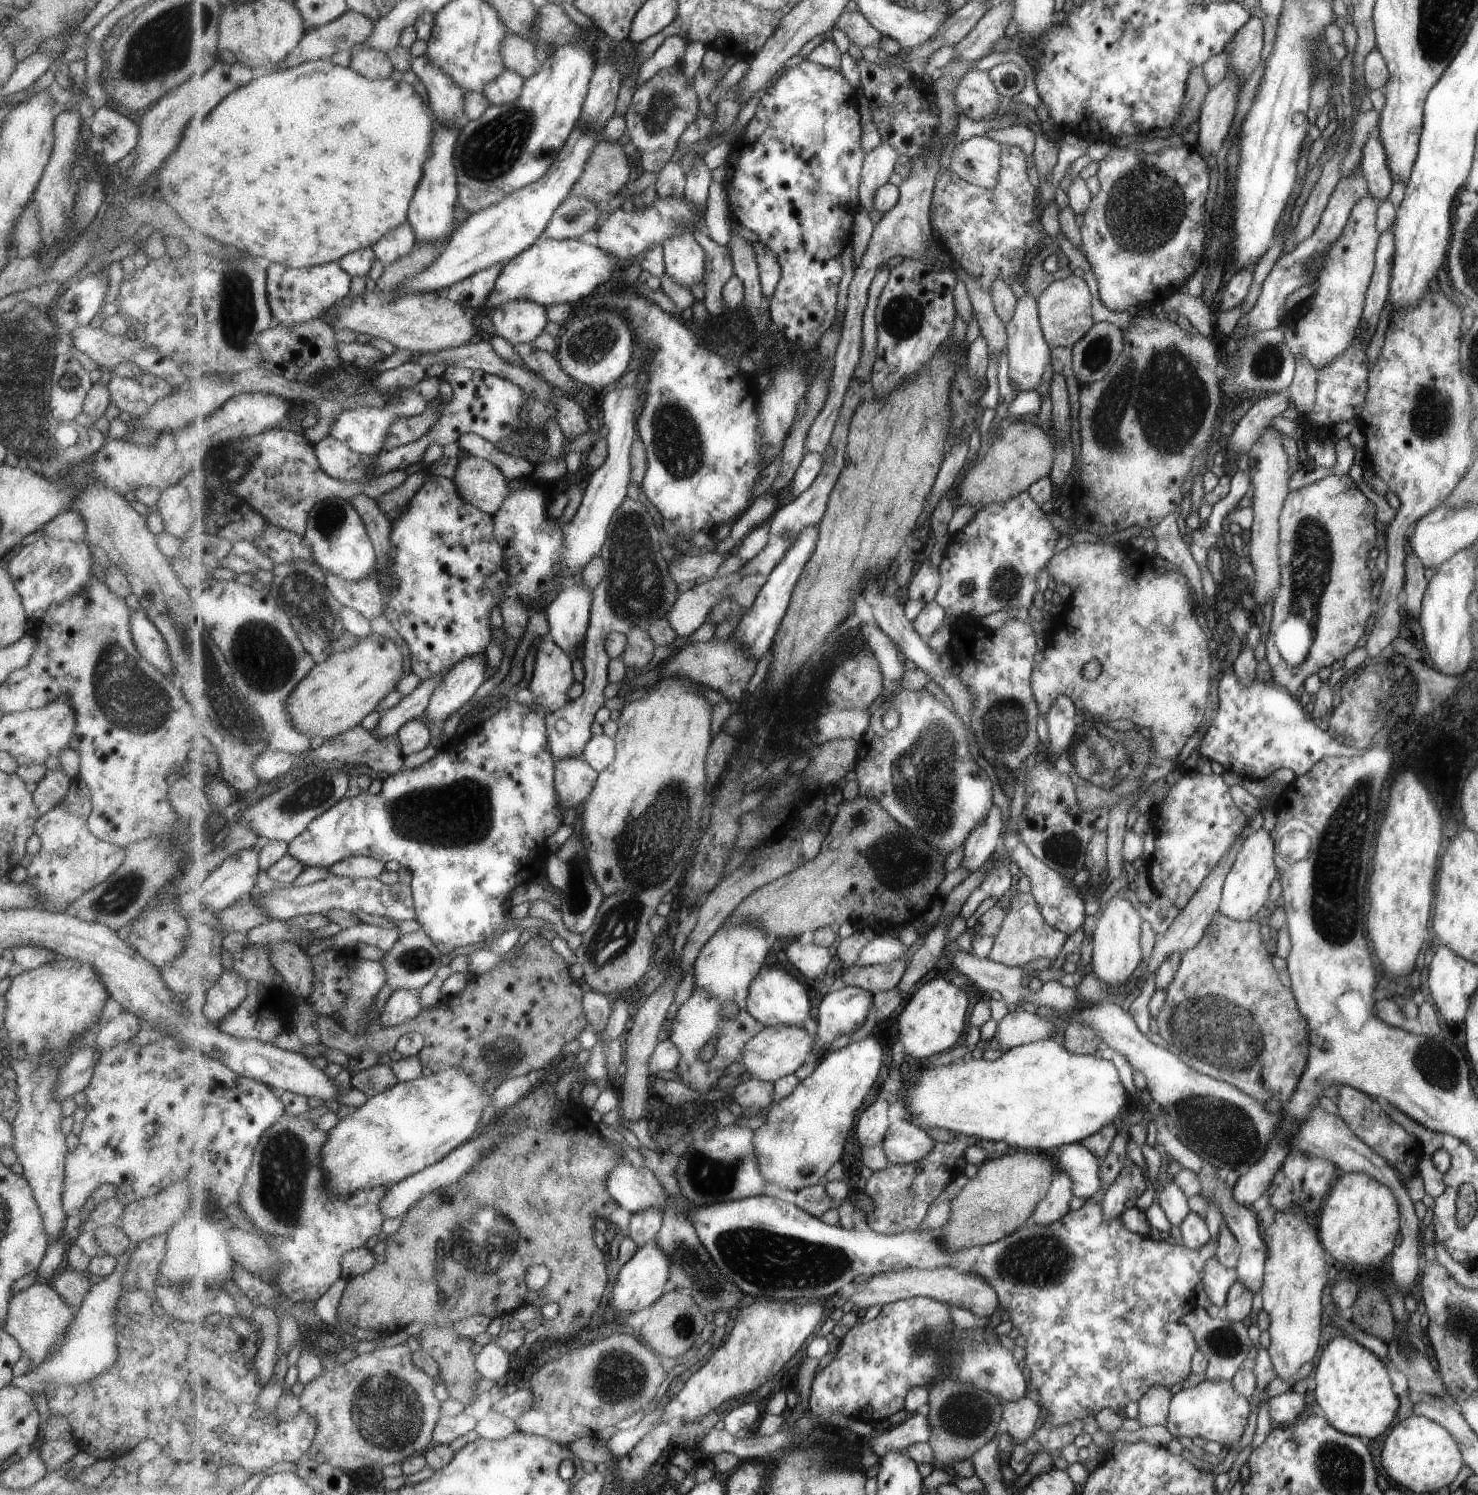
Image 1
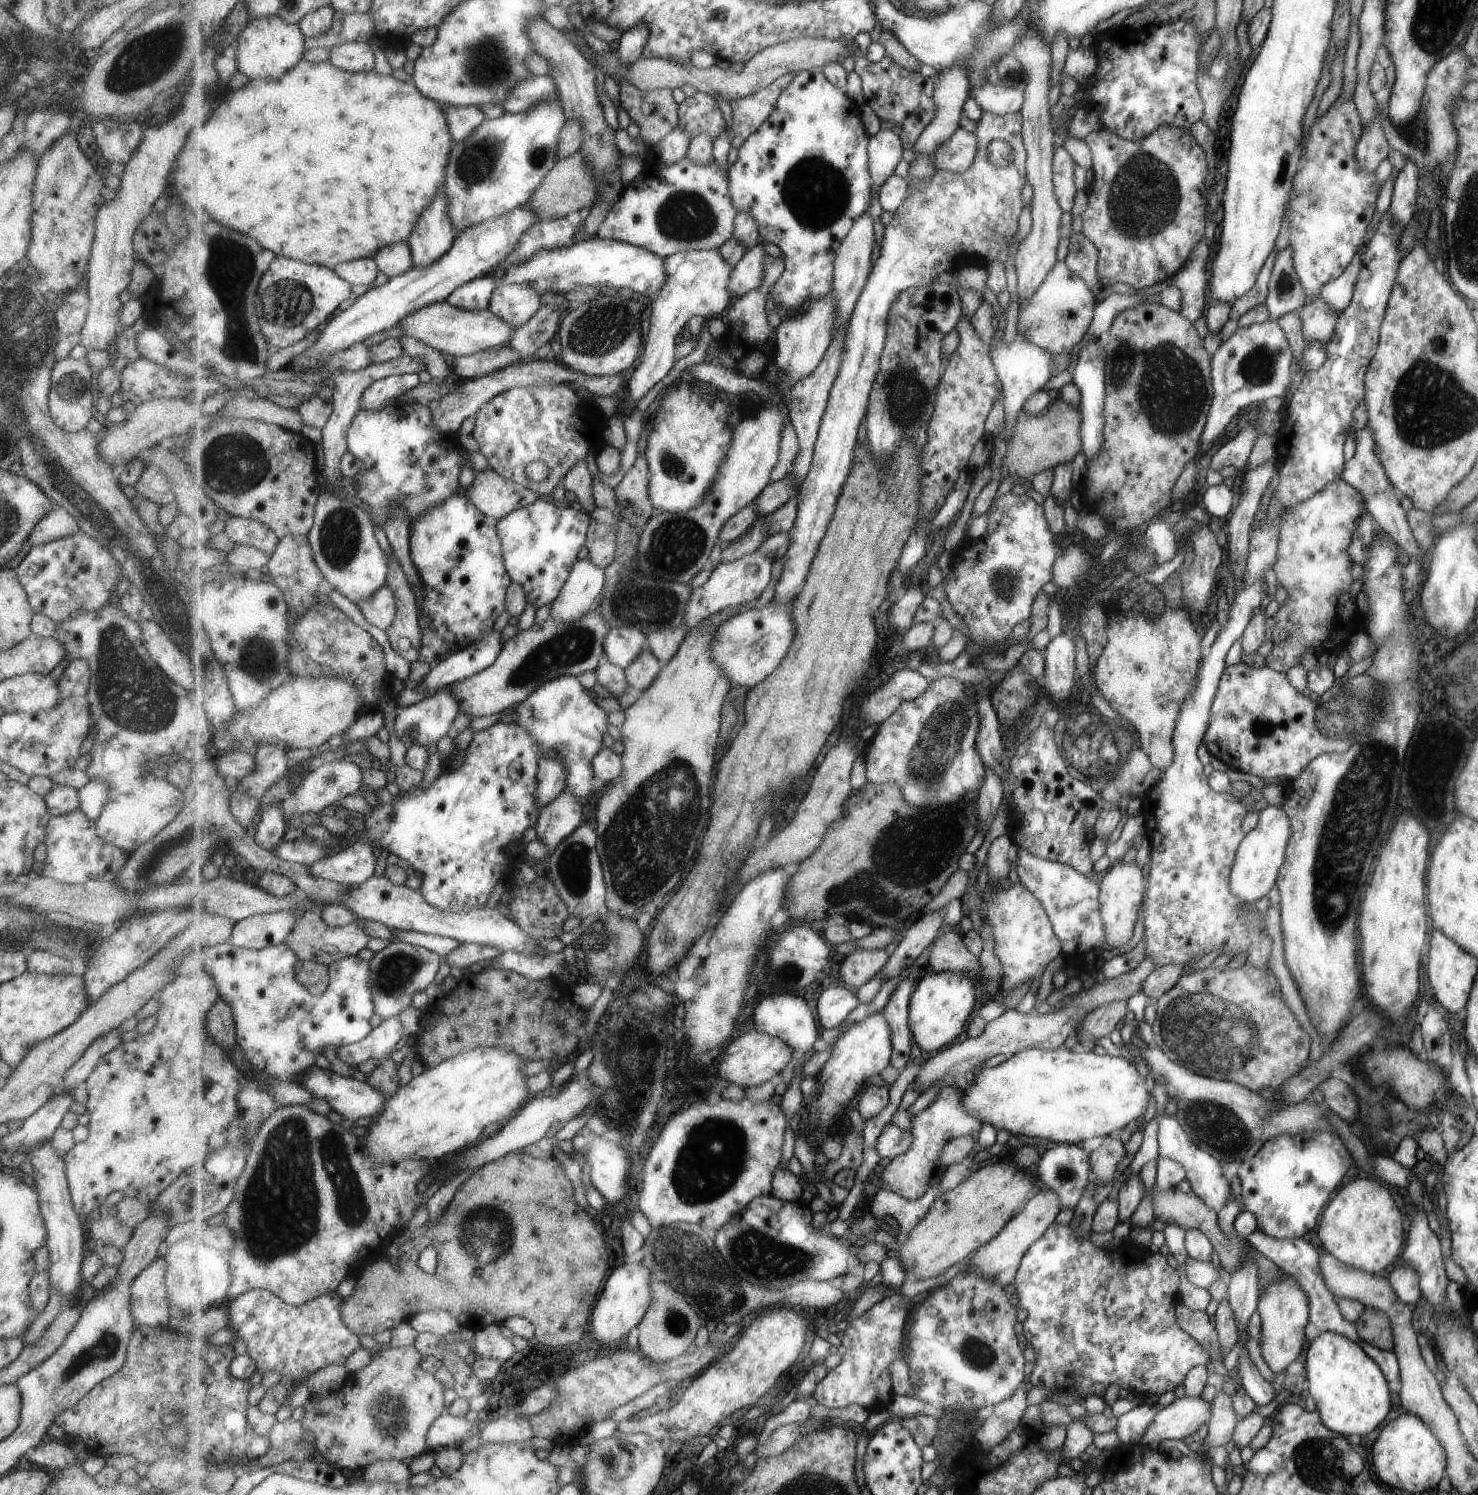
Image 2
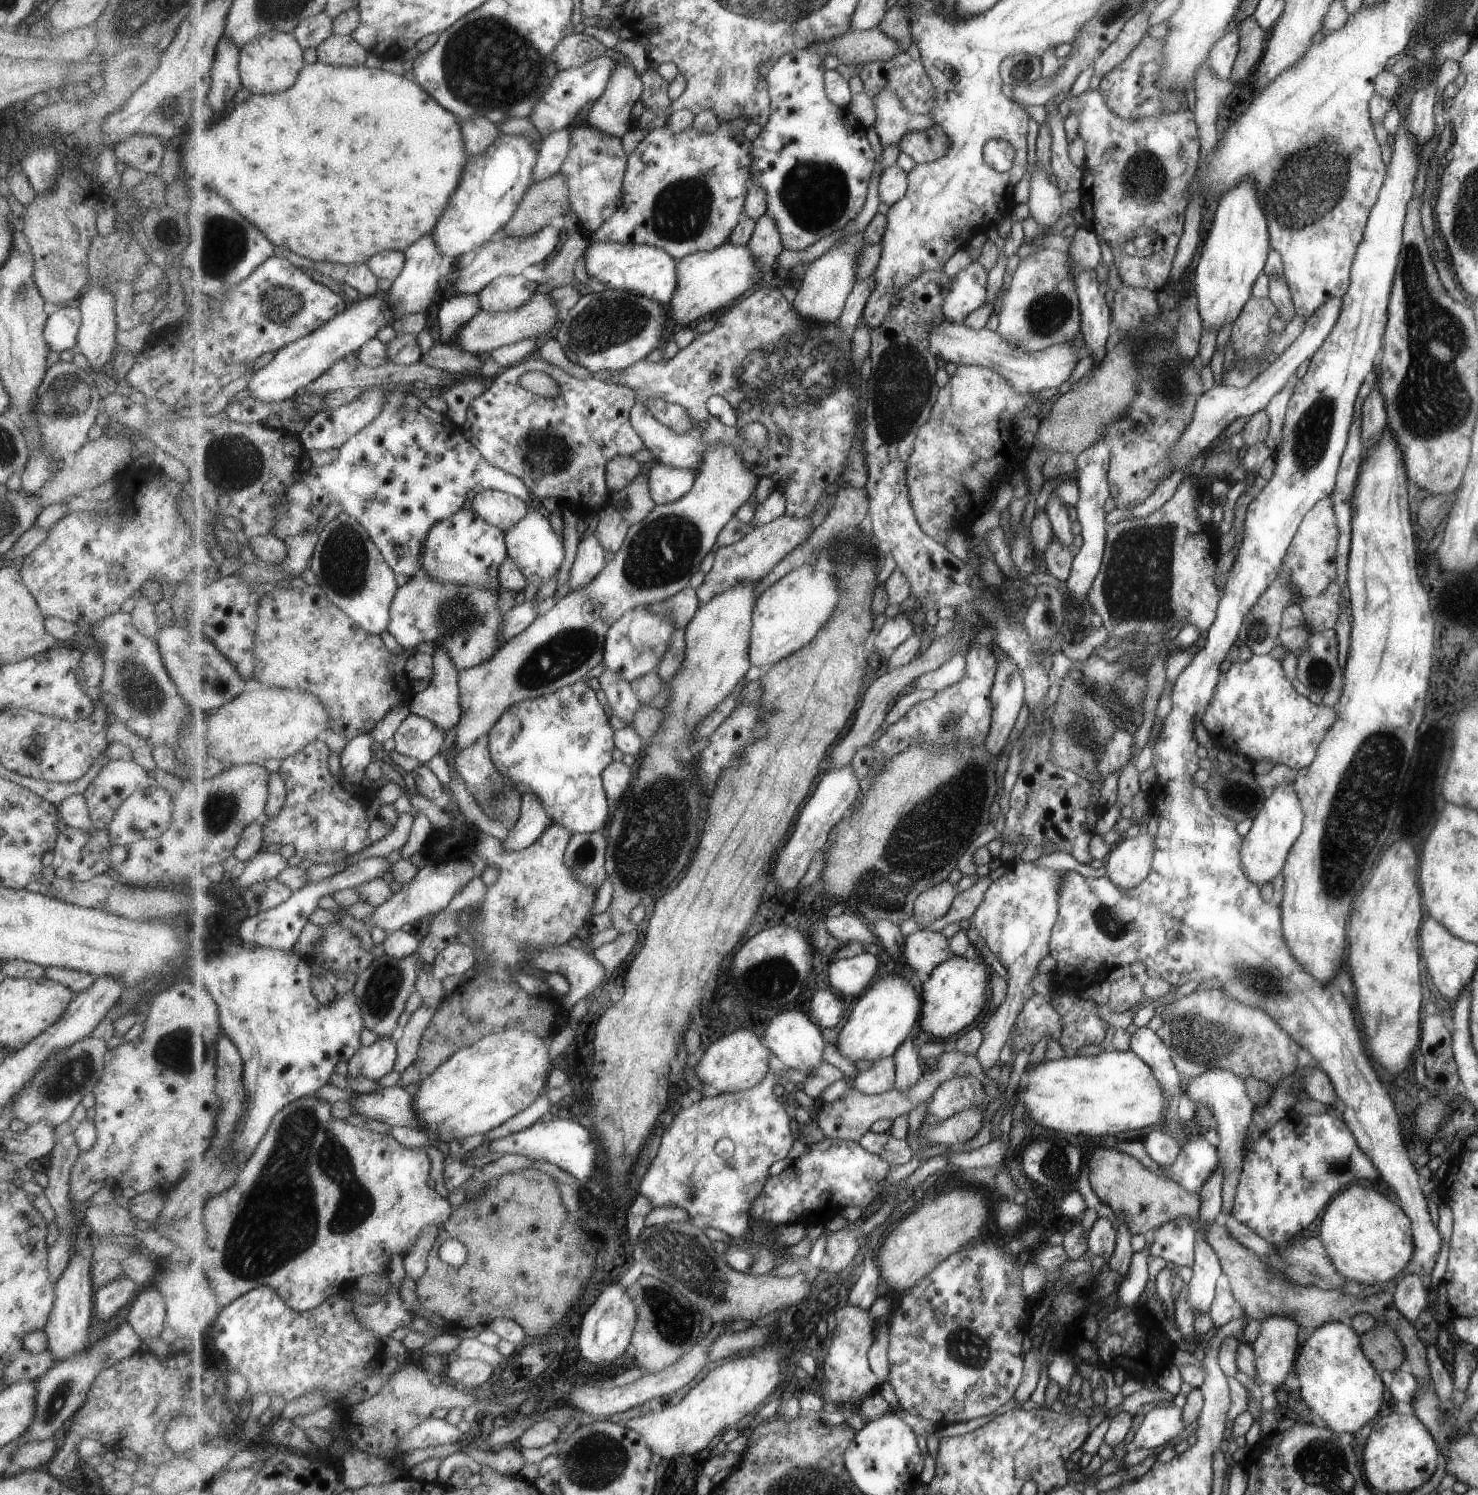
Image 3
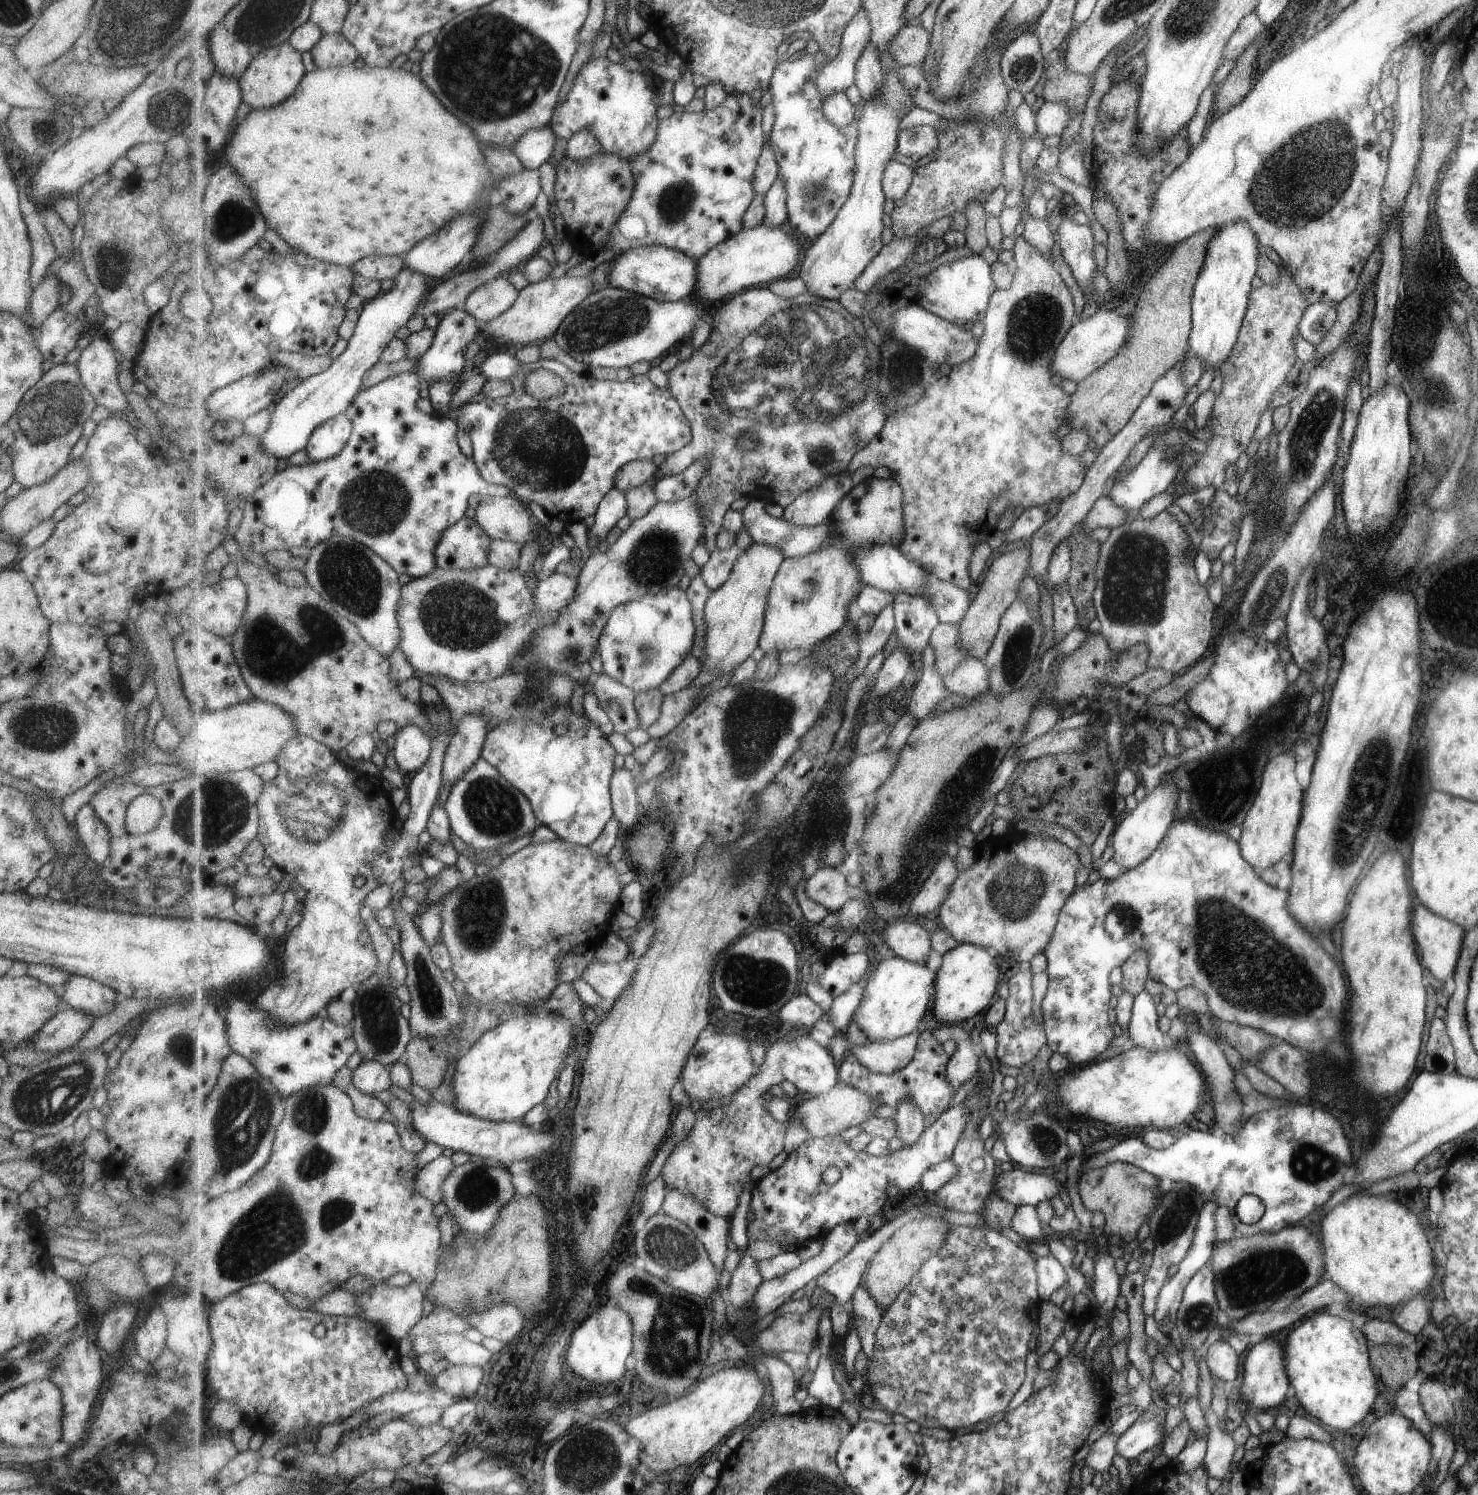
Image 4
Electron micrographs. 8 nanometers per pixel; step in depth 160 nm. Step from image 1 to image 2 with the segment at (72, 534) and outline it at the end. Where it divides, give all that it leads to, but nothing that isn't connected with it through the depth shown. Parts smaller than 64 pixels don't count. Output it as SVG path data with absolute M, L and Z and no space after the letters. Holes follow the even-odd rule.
M55 506L35 523L27 541L31 546L45 544L68 537L79 530L76 520L65 509Z

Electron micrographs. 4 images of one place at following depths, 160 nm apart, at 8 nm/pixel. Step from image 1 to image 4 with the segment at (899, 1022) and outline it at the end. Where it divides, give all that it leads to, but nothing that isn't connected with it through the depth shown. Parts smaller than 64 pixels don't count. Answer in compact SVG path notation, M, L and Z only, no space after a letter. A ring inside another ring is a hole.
M959 943L943 956L938 970L934 1017L943 1023L960 1025L988 1010L997 992L997 974L999 970L993 950L977 944Z

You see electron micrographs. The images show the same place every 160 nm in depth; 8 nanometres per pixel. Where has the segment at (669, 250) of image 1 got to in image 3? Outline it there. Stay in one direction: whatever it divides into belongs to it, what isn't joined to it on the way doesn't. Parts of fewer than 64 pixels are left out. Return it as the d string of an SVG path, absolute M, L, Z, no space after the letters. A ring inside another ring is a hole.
M731 242L710 251L691 253L678 262L679 285L669 303L669 314L671 320L682 324L683 327L691 326L693 322L696 324L715 310L735 302L744 290L749 290L757 283L756 274L760 273L752 250L747 245L734 245Z

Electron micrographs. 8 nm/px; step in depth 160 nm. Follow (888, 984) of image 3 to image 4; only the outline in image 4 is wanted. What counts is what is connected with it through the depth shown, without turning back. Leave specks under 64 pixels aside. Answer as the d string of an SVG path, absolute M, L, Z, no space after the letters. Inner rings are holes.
M897 957L883 961L872 973L865 996L853 1018L870 1043L905 1037L913 1033L925 1018L938 976L938 972L930 970L926 963Z

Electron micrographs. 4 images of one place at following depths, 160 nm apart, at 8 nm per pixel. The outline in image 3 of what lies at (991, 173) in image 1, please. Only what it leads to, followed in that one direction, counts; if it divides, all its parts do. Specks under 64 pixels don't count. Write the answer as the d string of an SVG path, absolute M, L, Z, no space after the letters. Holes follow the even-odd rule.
M934 124L927 130L907 133L897 145L900 152L909 155L918 165L935 162L946 155L952 142L945 129Z

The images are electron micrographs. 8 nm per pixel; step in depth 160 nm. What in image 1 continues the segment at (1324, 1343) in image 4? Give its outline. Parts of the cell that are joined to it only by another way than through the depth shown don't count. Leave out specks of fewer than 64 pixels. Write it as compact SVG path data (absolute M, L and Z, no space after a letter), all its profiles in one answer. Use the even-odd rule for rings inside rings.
M1347 1336L1333 1338L1319 1355L1311 1376L1316 1385L1310 1395L1323 1411L1324 1418L1335 1430L1354 1437L1365 1436L1365 1438L1371 1439L1390 1428L1389 1424L1391 1424L1399 1404L1397 1404L1395 1394L1391 1392L1391 1382L1387 1378L1387 1370L1383 1366L1383 1361L1379 1360L1373 1351L1367 1350L1363 1345Z

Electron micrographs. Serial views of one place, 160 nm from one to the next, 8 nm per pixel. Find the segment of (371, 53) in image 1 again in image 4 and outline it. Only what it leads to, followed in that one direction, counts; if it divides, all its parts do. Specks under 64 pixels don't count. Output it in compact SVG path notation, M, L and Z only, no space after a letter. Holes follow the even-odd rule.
M324 34L311 51L318 68L350 66L360 58L360 52L342 34Z

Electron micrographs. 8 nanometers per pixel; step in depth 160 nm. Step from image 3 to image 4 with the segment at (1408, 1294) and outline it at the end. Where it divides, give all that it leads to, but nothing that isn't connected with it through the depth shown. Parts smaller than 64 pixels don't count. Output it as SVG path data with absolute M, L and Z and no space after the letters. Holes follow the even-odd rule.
M1427 1296L1413 1297L1403 1305L1391 1308L1391 1324L1404 1333L1415 1336L1421 1327L1429 1321L1430 1303Z

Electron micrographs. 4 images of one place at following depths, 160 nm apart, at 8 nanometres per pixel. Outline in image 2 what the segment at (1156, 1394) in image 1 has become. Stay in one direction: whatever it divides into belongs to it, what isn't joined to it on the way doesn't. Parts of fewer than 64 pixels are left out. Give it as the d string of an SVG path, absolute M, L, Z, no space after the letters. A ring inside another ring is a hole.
M1141 1403L1116 1418L1114 1431L1121 1444L1137 1444L1159 1410L1157 1403Z

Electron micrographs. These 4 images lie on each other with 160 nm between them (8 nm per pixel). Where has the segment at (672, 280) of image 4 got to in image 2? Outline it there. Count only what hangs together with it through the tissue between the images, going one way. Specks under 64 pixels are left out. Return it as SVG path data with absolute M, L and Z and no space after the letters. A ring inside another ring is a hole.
M598 234L573 243L571 246L554 249L543 249L536 252L531 260L523 264L510 266L500 281L512 284L529 284L540 295L549 291L564 293L577 285L613 286L632 288L641 295L655 298L655 294L664 288L667 281L664 258L647 249L613 239L602 239Z

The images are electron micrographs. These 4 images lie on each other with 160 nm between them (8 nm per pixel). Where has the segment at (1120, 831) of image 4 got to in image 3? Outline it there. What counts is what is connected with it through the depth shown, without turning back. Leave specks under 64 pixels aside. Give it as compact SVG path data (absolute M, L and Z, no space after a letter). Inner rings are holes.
M1148 831L1127 839L1122 836L1105 858L1103 877L1121 889L1137 886L1148 876L1151 852L1155 852L1155 843Z

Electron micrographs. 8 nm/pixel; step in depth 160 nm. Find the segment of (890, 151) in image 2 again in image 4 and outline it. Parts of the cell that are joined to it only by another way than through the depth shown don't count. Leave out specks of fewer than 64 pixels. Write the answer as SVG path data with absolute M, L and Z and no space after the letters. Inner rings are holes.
M870 43L861 54L856 67L856 85L862 98L873 97L881 90L883 81L880 67L879 49Z

